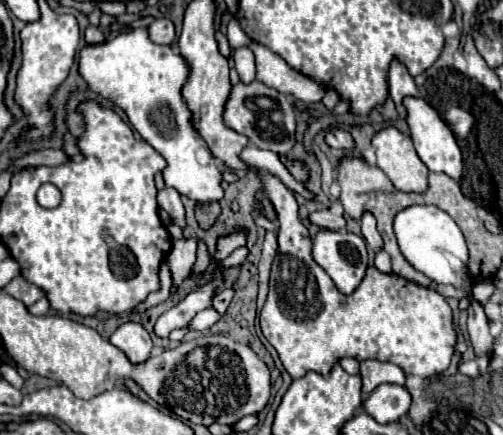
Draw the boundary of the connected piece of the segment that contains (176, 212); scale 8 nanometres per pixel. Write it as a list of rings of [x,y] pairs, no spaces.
[[[164,188],[164,190],[158,192],[158,206],[170,214],[174,224],[178,224],[180,228],[186,228],[184,206],[182,206],[180,194],[174,188]]]

